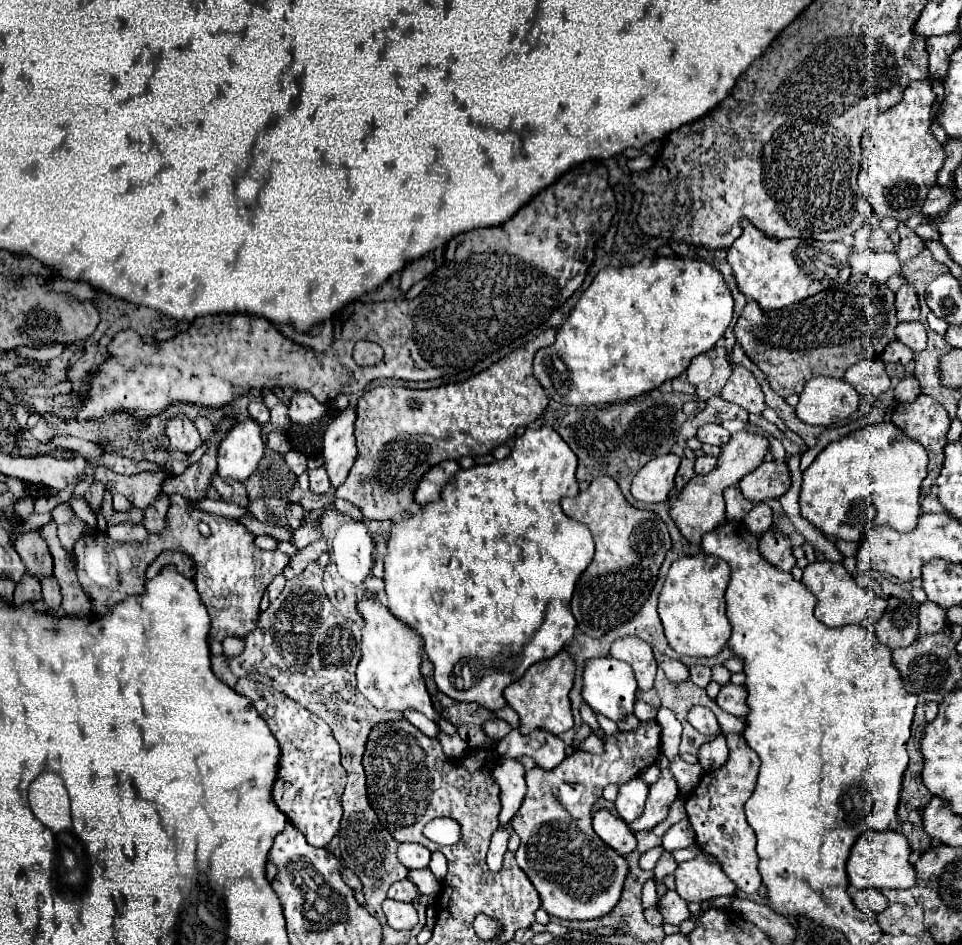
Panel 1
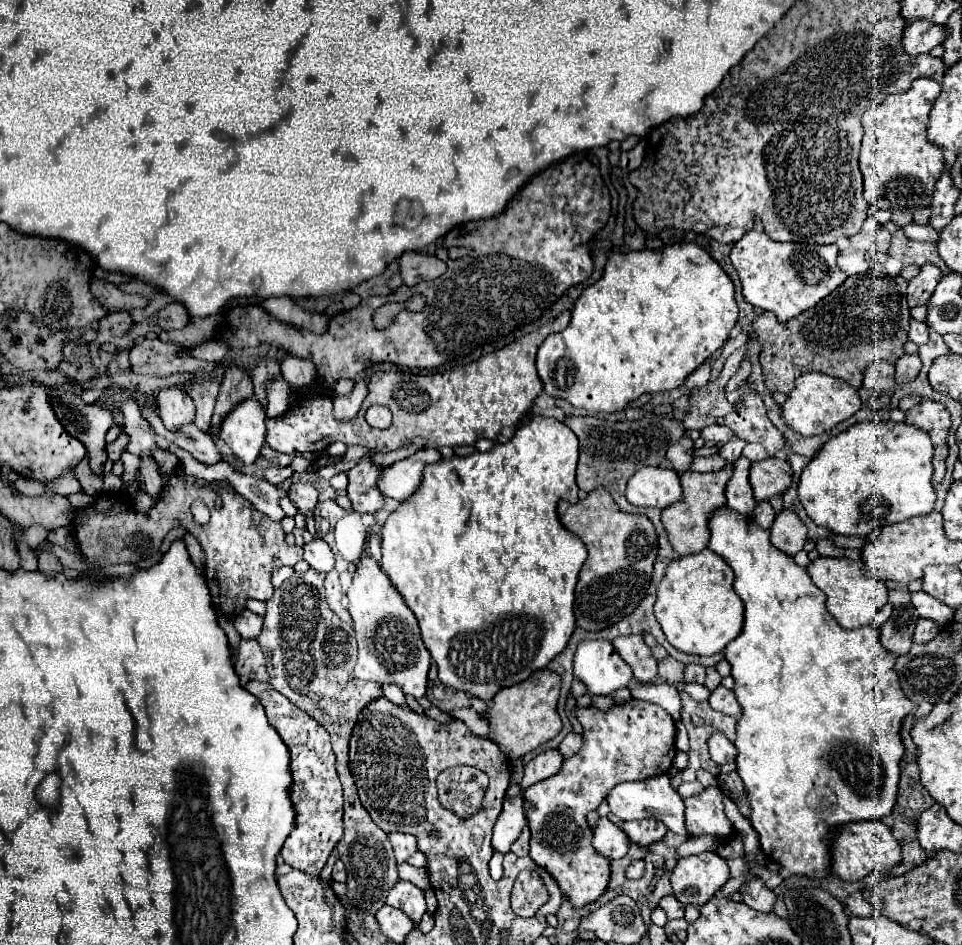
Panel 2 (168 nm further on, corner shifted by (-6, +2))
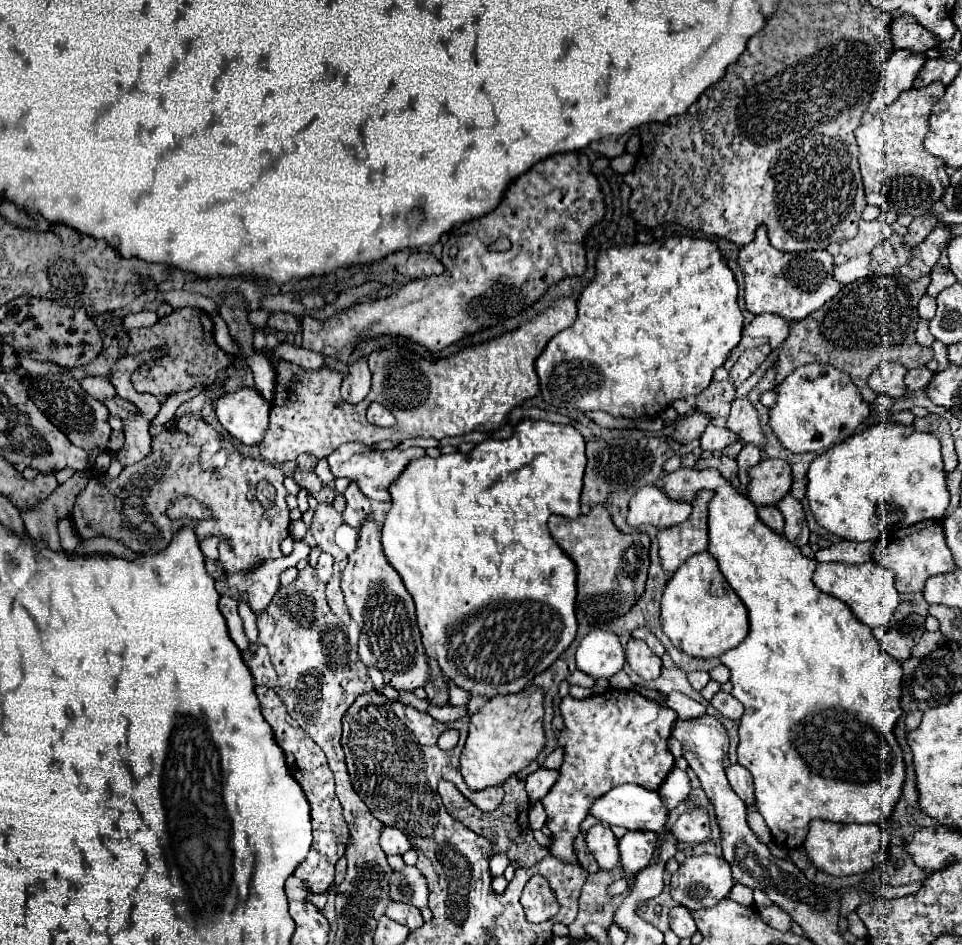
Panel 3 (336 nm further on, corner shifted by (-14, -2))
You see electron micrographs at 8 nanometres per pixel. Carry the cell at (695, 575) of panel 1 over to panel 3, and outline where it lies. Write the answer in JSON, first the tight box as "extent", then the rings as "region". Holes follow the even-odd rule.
{"extent":[661,551,749,659],"region":[[[709,551],[689,557],[669,579],[661,597],[661,627],[677,649],[699,659],[723,655],[749,633],[747,609],[721,575]]]}

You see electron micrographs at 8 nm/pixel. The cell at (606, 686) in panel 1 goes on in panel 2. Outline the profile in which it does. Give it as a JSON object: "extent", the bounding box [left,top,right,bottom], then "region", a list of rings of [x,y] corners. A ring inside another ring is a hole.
{"extent":[573,641,633,695],"region":[[[581,641],[573,661],[575,677],[583,681],[589,695],[613,695],[633,679],[631,667],[619,657],[609,641]]]}

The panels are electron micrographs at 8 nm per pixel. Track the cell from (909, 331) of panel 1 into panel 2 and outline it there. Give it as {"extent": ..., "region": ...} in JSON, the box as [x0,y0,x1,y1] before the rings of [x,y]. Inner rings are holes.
{"extent":[909,319,929,345],"region":[[[911,319],[911,329],[909,329],[909,341],[913,341],[915,345],[925,345],[929,343],[929,327],[921,321]]]}

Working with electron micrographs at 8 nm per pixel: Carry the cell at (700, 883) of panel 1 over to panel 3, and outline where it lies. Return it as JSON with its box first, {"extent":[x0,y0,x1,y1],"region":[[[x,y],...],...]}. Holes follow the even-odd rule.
{"extent":[671,855,735,911],"region":[[[697,855],[697,857],[687,857],[679,865],[677,873],[671,877],[671,897],[679,905],[693,911],[693,909],[703,909],[703,907],[713,907],[715,903],[719,903],[721,899],[725,899],[729,895],[733,885],[735,885],[735,881],[731,877],[731,869],[729,869],[727,861],[723,861],[723,857]]]}

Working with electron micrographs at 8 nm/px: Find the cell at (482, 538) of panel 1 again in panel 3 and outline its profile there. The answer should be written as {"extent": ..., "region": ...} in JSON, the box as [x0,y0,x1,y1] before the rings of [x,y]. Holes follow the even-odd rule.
{"extent":[381,419,587,695],"region":[[[523,419],[513,427],[513,435],[509,439],[487,439],[475,445],[475,449],[467,455],[451,453],[441,455],[437,459],[421,457],[415,459],[395,483],[391,483],[391,509],[385,515],[385,523],[381,529],[381,543],[389,563],[401,575],[407,591],[411,593],[415,607],[417,607],[417,625],[421,631],[421,641],[425,647],[425,655],[433,657],[447,679],[451,679],[461,689],[469,691],[471,695],[507,695],[519,693],[529,679],[545,671],[575,639],[577,633],[577,619],[575,619],[575,563],[555,545],[553,537],[547,531],[547,519],[553,513],[570,519],[580,515],[581,485],[583,485],[583,471],[587,465],[586,440],[573,425],[553,425],[549,421],[535,421]]]}

